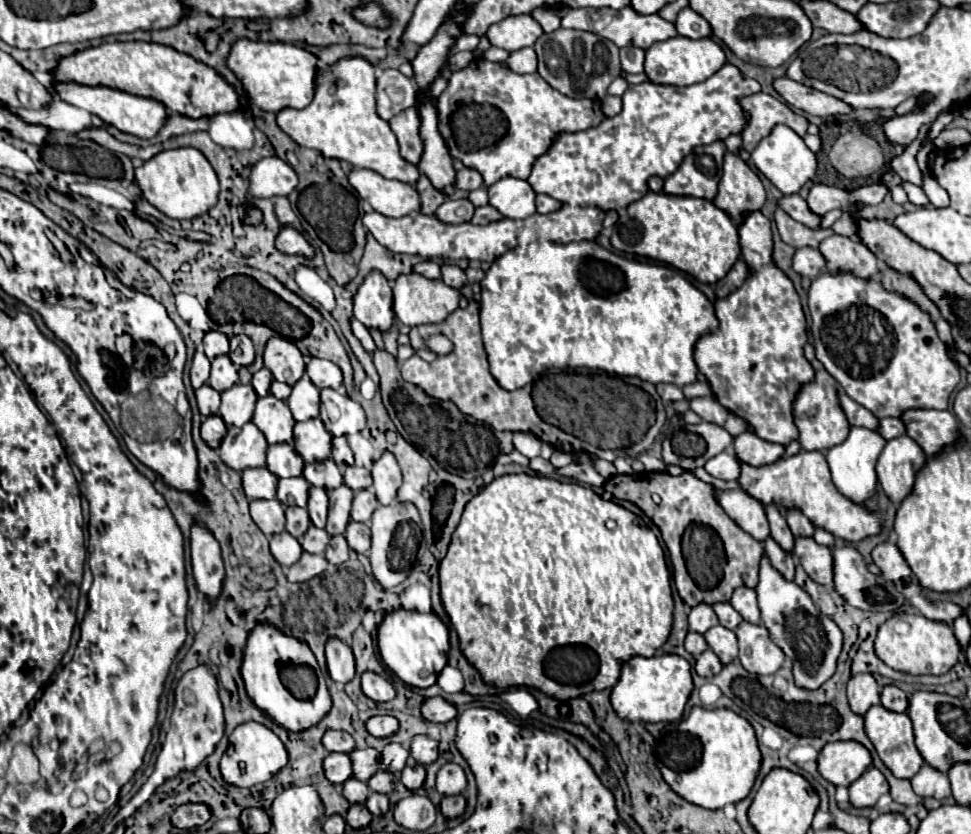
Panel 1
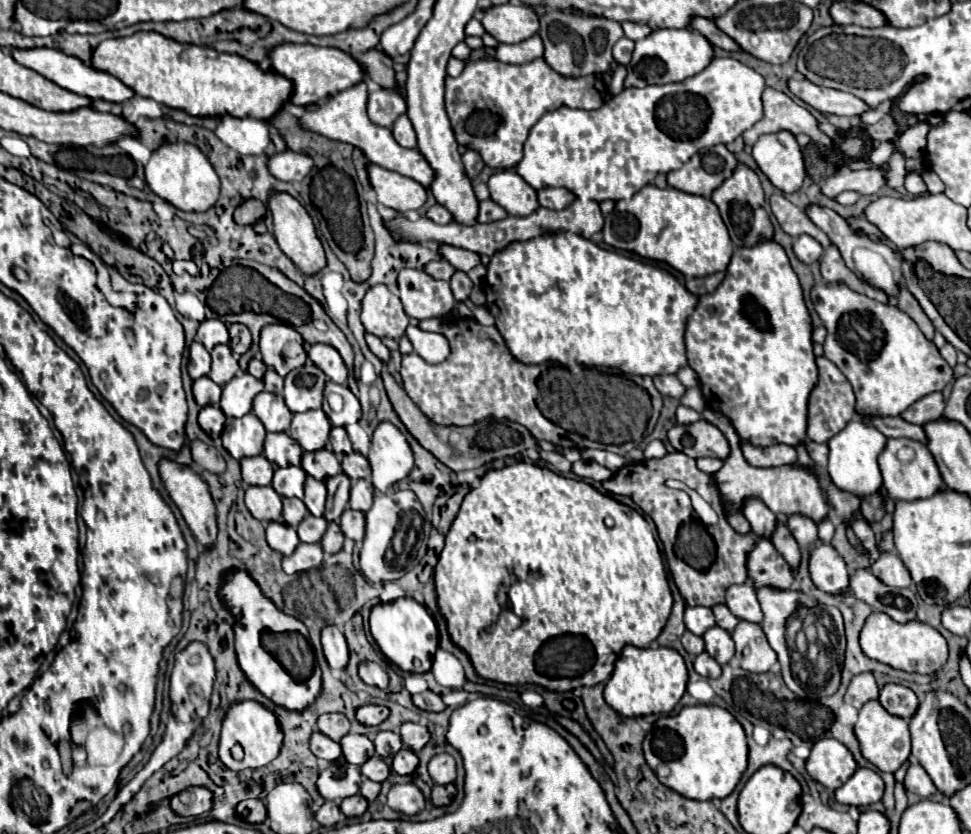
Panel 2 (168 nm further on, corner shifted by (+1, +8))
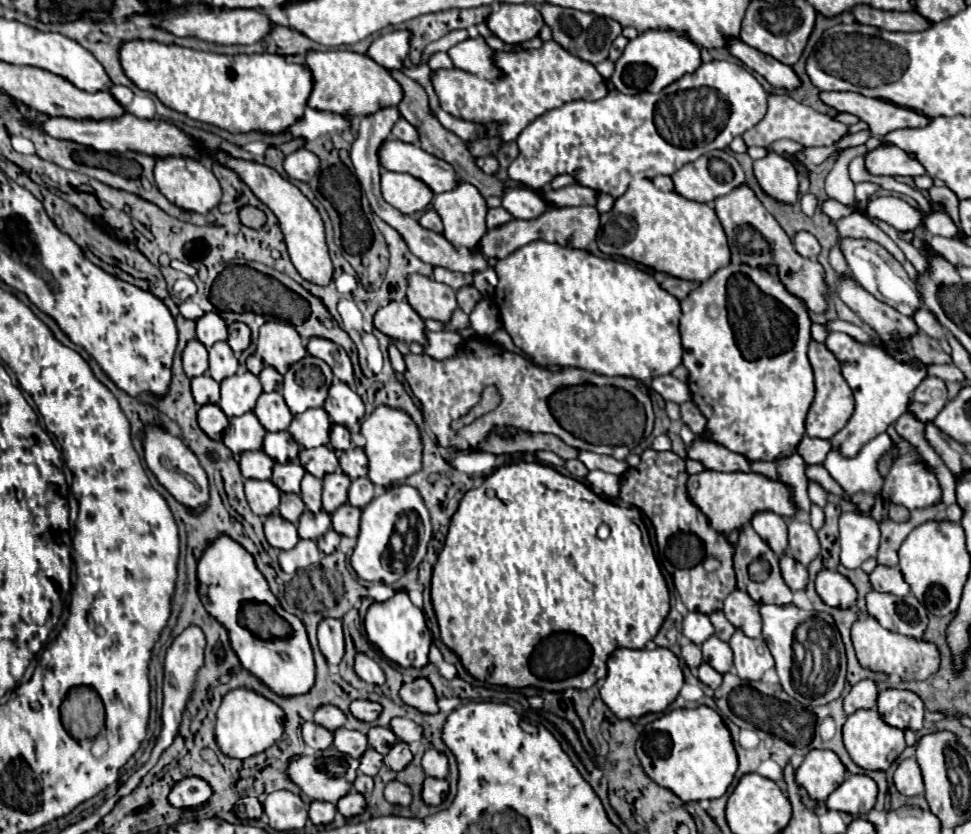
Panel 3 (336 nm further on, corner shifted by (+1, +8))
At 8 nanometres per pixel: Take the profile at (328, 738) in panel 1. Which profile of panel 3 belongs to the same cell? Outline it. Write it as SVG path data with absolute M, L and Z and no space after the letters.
M322 705L322 707L316 709L316 713L314 713L314 721L316 721L318 725L326 727L328 731L336 731L338 727L344 725L346 717L344 717L344 713L342 713L338 707L334 707L334 705Z

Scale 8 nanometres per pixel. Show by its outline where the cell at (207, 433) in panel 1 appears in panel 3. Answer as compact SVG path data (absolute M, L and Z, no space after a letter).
M208 403L208 405L202 405L198 411L198 425L210 439L220 441L224 429L228 427L228 417L218 405Z

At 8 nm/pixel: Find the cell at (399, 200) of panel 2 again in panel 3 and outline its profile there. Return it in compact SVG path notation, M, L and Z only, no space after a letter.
M394 171L382 173L382 195L392 207L406 215L424 211L434 197L432 189L420 179Z

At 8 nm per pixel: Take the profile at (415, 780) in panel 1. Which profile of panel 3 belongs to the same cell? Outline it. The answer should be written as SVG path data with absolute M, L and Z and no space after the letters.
M398 741L398 743L390 749L390 753L384 757L384 765L390 767L392 771L402 771L410 761L412 761L412 753L410 753L408 745L402 743L402 741Z

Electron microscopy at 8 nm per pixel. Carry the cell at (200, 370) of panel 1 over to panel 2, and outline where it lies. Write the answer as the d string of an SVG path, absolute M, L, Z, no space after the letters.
M194 341L190 345L190 361L188 361L188 373L192 379L204 377L210 373L210 353L204 349L202 343Z

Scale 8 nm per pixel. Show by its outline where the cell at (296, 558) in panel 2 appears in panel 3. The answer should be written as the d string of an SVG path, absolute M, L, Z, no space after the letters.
M298 541L298 545L294 549L278 553L280 567L286 573L296 573L298 569L318 563L318 559L320 559L320 551L316 547L316 541Z

